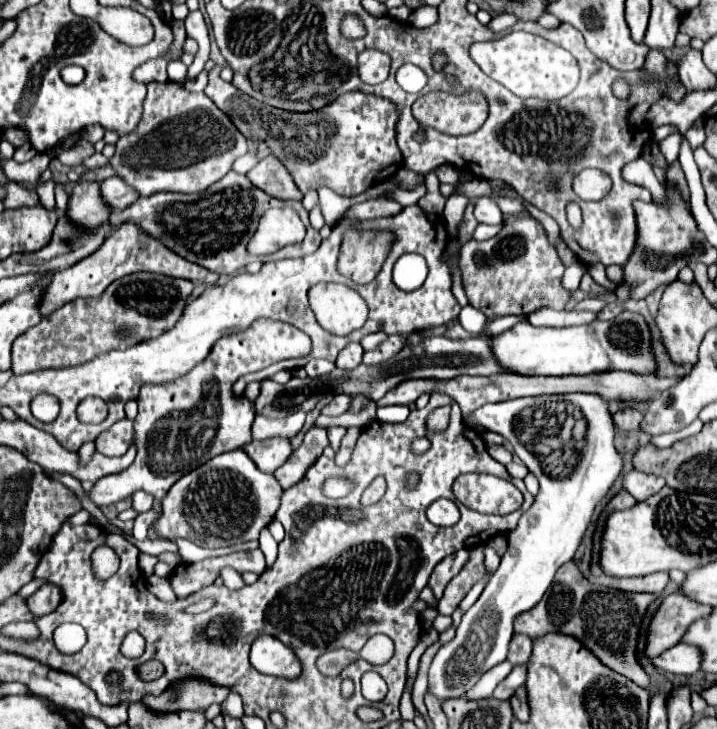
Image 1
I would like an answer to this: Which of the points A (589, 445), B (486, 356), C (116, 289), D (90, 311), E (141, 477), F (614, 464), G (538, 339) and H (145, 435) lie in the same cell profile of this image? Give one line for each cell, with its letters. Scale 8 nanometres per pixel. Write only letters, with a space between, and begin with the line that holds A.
A F
B
C D
E H
G

